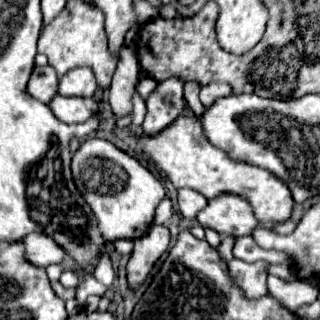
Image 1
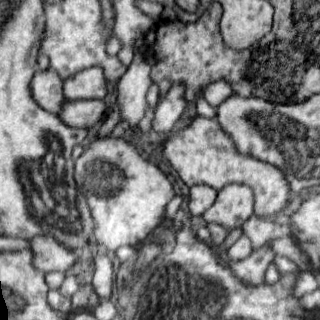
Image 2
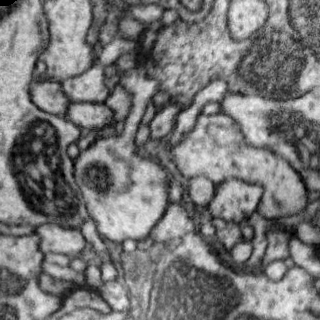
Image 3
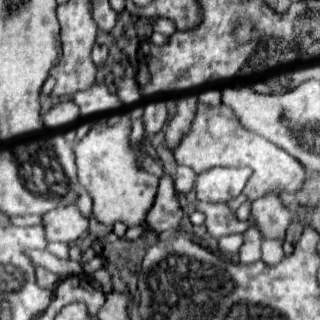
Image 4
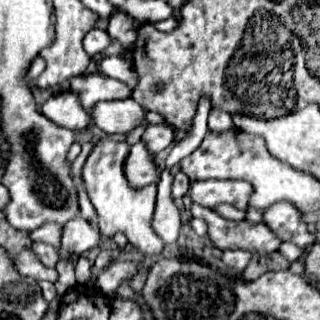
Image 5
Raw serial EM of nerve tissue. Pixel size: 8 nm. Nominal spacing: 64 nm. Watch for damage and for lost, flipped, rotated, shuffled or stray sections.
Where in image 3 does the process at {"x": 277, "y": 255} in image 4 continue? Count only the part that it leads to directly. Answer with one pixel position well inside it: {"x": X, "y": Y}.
{"x": 277, "y": 270}

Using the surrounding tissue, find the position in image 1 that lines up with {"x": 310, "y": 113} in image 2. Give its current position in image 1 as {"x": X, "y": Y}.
{"x": 307, "y": 114}

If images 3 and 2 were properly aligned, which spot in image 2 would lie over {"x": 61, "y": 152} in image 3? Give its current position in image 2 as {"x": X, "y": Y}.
{"x": 63, "y": 154}

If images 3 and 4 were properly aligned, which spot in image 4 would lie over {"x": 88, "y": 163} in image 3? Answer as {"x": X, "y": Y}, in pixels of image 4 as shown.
{"x": 87, "y": 148}

